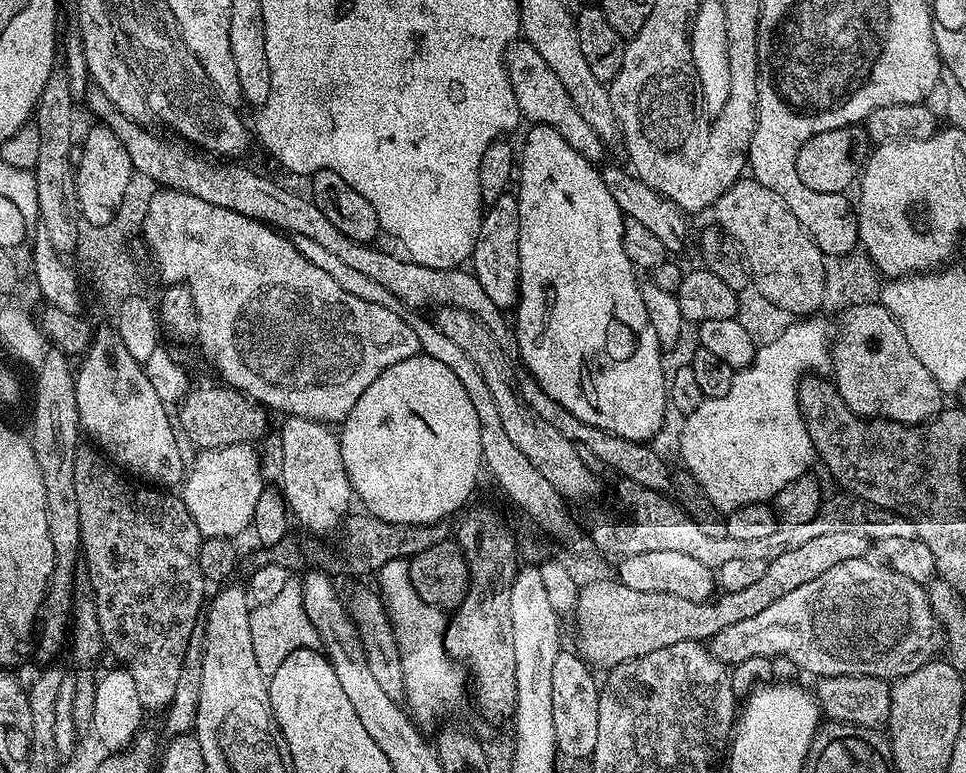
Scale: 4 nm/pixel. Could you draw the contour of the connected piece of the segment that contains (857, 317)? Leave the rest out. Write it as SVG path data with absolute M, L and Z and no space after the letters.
M879 302L851 304L834 324L831 375L840 396L854 414L862 418L893 420L899 424L923 424L939 416L942 393L938 382L914 358L906 334Z

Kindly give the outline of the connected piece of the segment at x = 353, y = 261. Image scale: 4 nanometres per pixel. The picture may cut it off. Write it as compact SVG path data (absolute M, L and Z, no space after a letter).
M95 86L89 87L86 93L88 108L96 115L97 121L107 124L108 128L122 138L122 146L126 146L126 154L130 154L133 169L145 177L148 182L157 180L157 185L173 188L186 194L194 194L194 198L202 198L202 202L210 202L214 206L222 206L226 210L234 210L260 224L266 224L281 234L289 237L301 236L319 242L324 249L348 264L352 269L366 274L373 282L378 282L383 289L388 290L394 298L398 298L401 306L408 310L424 310L427 304L431 306L447 306L449 308L467 308L474 316L489 318L497 315L498 310L490 302L486 290L478 282L478 278L471 271L463 267L431 268L415 264L403 255L391 256L380 248L374 248L369 243L360 243L346 238L322 210L307 195L299 196L280 184L275 184L268 176L259 176L248 168L243 168L240 162L224 162L212 165L203 155L191 156L189 149L183 143L171 144L152 132L147 132L143 123L128 120L117 112L110 99L106 98L102 90Z

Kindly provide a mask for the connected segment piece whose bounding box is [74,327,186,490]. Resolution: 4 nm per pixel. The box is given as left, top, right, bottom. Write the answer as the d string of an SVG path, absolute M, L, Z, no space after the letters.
M111 327L95 329L88 351L82 356L80 362L80 368L78 364L74 375L76 378L78 418L83 435L87 439L89 436L93 440L89 441L113 465L123 469L129 477L135 478L145 485L155 486L160 490L175 489L172 487L175 484L177 487L186 475L186 459L184 460L183 454L180 453L181 441L178 439L173 417L172 420L168 417L169 405L164 404L162 399L158 398L157 391L150 386L150 381L144 373L144 366L134 358L130 358L126 346L122 346L122 338L116 335Z

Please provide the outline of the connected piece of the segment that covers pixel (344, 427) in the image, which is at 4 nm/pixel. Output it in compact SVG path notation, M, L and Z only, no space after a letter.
M417 354L406 358L406 362L394 362L390 370L382 370L382 374L378 374L378 378L374 378L374 382L370 382L370 387L362 393L362 398L354 402L354 410L350 410L350 414L339 425L338 435L342 450L342 466L350 480L355 499L359 503L360 500L364 503L363 511L367 515L376 516L379 520L391 524L439 524L447 521L449 519L447 516L454 515L456 511L459 513L465 507L463 504L471 498L480 472L482 476L482 434L478 426L478 413L470 403L466 386L458 382L458 377L450 371L450 366L446 366L446 362L438 362L438 358L433 356Z

